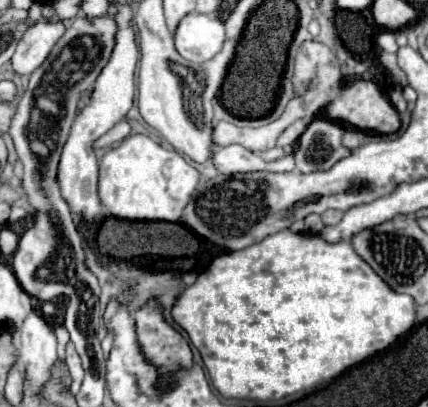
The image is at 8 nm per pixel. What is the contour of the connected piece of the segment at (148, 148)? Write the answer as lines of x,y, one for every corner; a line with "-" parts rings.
128,135
118,147
102,155
98,195
110,217
130,219
130,221
178,221
182,209
190,201
198,177
200,177
198,171
192,165
188,165
180,153
164,149
160,143
156,143
146,135

